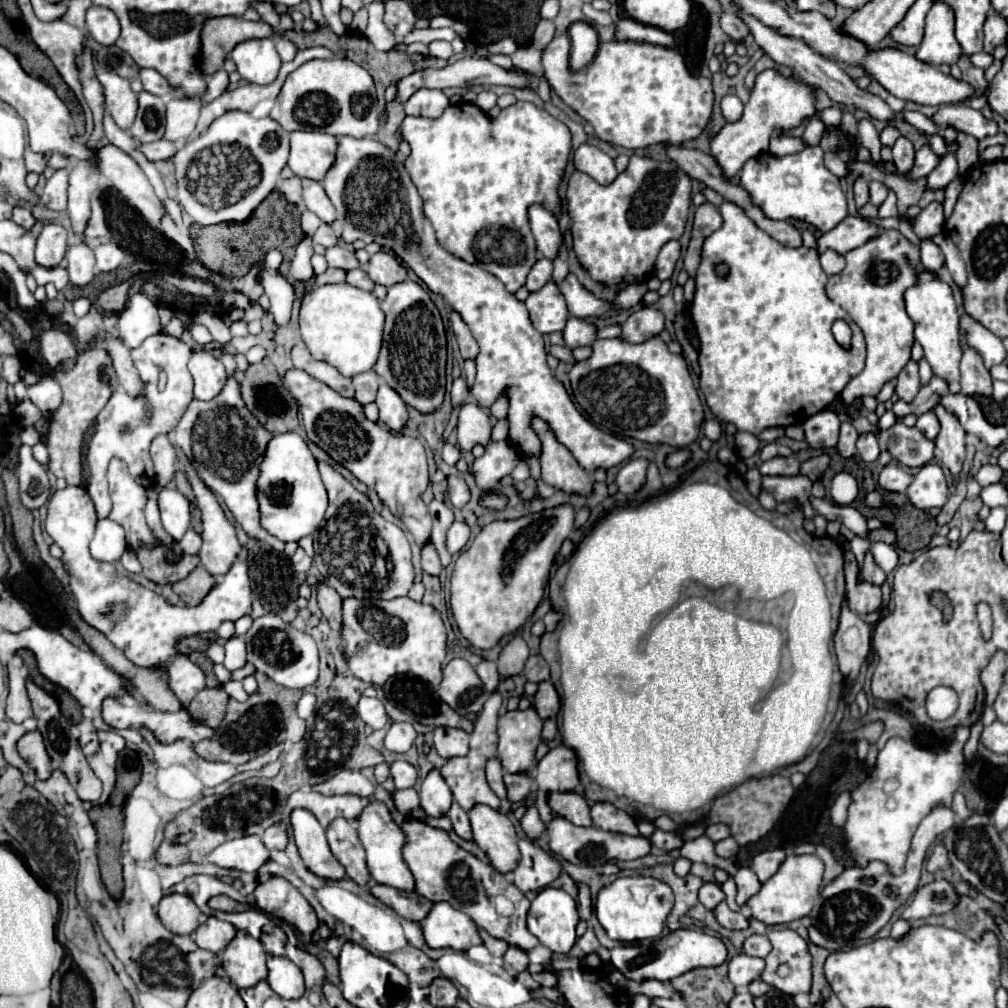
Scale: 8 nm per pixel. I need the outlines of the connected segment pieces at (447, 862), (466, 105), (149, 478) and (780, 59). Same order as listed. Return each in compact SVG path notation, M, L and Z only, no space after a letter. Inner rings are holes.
M406 818L402 822L402 830L406 832L406 838L408 838L406 846L404 846L404 860L416 878L416 892L420 896L424 896L432 902L444 900L444 902L452 904L456 910L462 910L464 914L468 914L478 928L484 928L490 936L504 940L510 946L518 946L524 952L530 952L532 948L536 948L540 944L536 940L536 936L532 936L528 932L528 926L526 926L526 914L530 908L530 900L514 884L510 884L504 878L504 874L500 874L490 864L484 864L470 852L456 846L450 840L448 832L444 832L444 830L430 828L428 824L414 820L414 818ZM498 894L506 896L514 904L512 916L506 918L496 912L494 898Z
M460 102L450 104L440 118L406 116L400 124L400 132L402 140L406 140L412 148L404 166L424 200L424 214L432 222L440 246L466 262L472 260L472 264L476 264L476 256L492 256L492 274L504 282L508 292L514 294L526 284L526 276L538 260L536 240L528 224L528 208L532 204L540 204L556 216L562 210L558 186L564 178L572 150L572 134L568 126L530 102L516 102L514 106L504 108L498 118L488 118L472 102Z
M164 332L150 336L148 340L144 340L144 344L140 344L140 348L132 350L134 364L136 364L140 378L144 382L146 398L136 400L124 392L116 392L108 400L106 408L98 414L96 432L94 432L94 436L88 444L88 452L86 452L86 462L90 468L90 482L88 482L86 490L88 490L90 498L94 500L98 518L106 518L110 508L112 508L110 494L106 492L106 468L108 468L108 462L112 458L124 460L130 468L132 478L138 484L142 484L146 488L152 486L154 468L152 468L152 460L148 454L152 436L168 434L172 428L176 428L176 424L180 422L180 416L184 414L184 408L194 398L192 376L186 368L190 356L192 356L190 346L186 346L180 338L174 338L174 336L164 334ZM146 402L154 404L154 410L150 410L146 406Z
M736 10L736 14L738 14L738 16L742 18L742 22L750 28L750 34L752 34L754 40L758 42L758 46L760 46L774 62L790 66L790 68L794 70L794 74L798 74L804 82L822 88L834 102L846 104L846 106L854 106L854 108L858 108L858 110L864 110L872 120L880 120L880 122L884 122L884 124L894 124L896 112L894 112L882 98L878 98L878 96L874 96L874 94L862 90L862 88L840 68L838 62L832 62L832 60L820 56L818 52L814 52L814 50L812 50L808 44L804 44L802 40L784 36L784 34L780 34L778 30L774 30L772 26L762 24L762 22L756 20L754 16L748 16L746 12Z

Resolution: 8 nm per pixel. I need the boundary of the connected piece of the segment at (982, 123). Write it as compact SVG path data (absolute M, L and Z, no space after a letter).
M954 104L954 106L940 106L938 112L932 116L934 124L938 124L942 130L952 126L956 132L970 134L978 140L984 140L984 136L994 136L998 132L994 120L986 120L982 112L970 108L968 104Z

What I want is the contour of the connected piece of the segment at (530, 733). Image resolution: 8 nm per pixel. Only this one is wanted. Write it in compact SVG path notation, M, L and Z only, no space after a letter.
M512 710L498 718L498 760L506 772L526 772L534 766L542 720L536 710Z

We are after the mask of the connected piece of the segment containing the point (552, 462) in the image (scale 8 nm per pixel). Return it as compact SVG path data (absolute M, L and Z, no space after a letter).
M532 420L532 428L542 440L542 480L552 488L562 490L564 494L592 496L594 480L584 468L578 466L574 456L562 444L556 442L548 426L542 420Z

